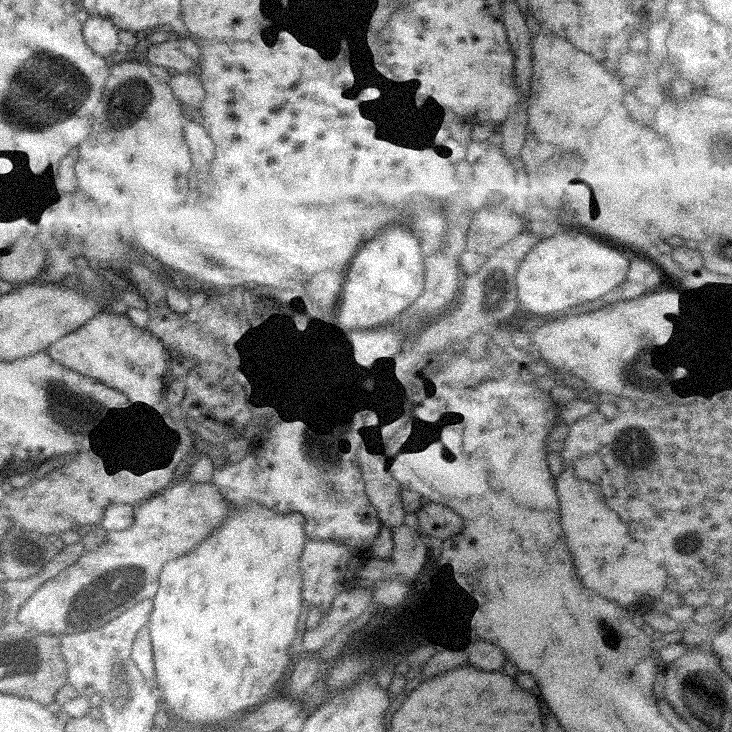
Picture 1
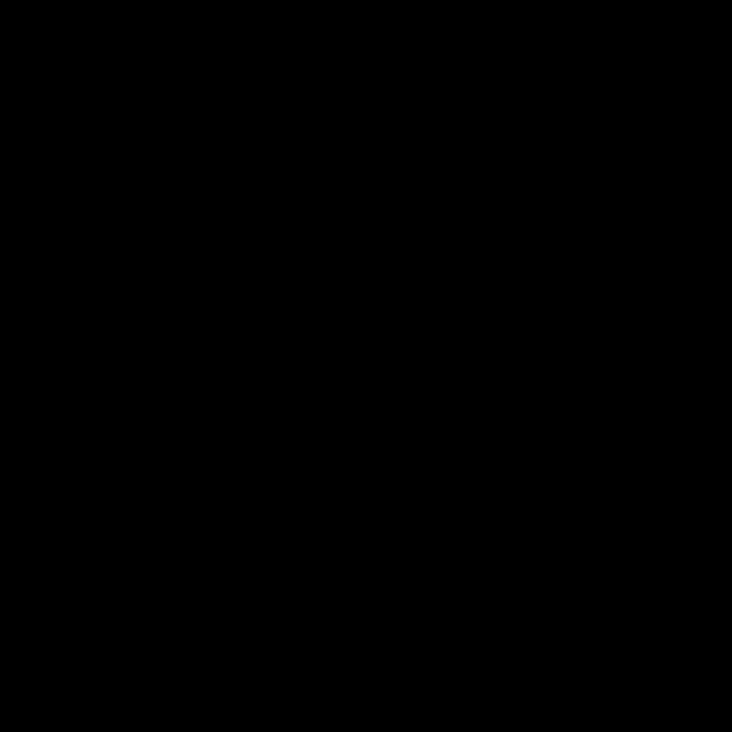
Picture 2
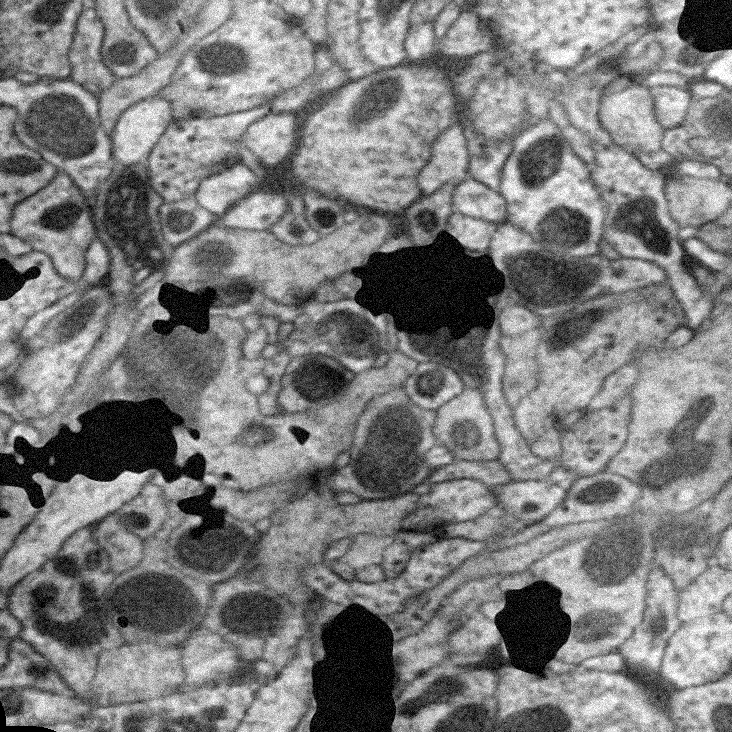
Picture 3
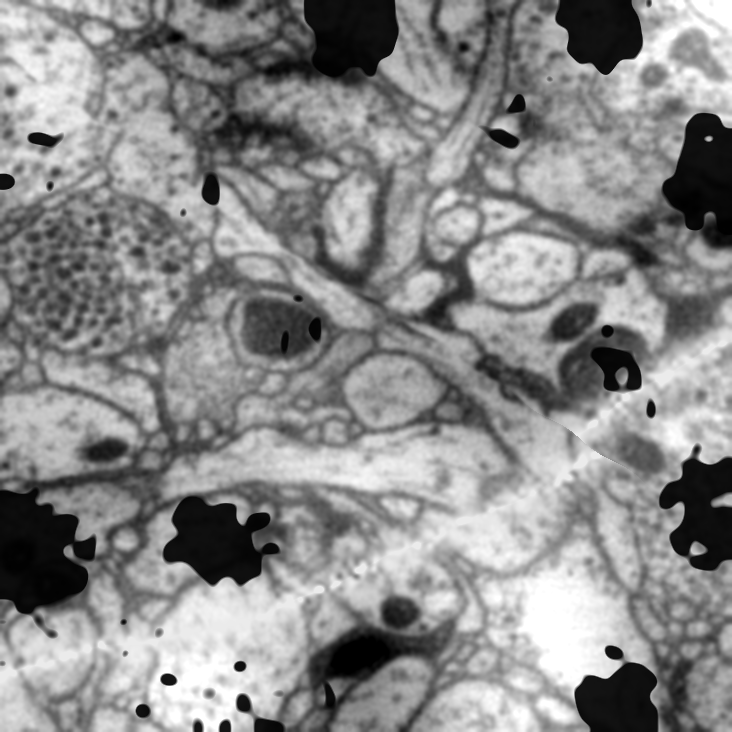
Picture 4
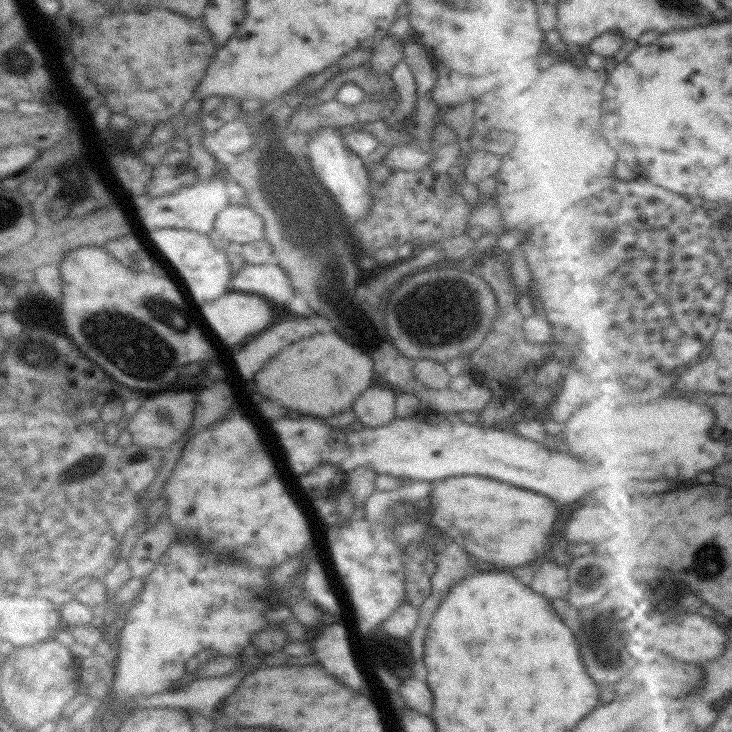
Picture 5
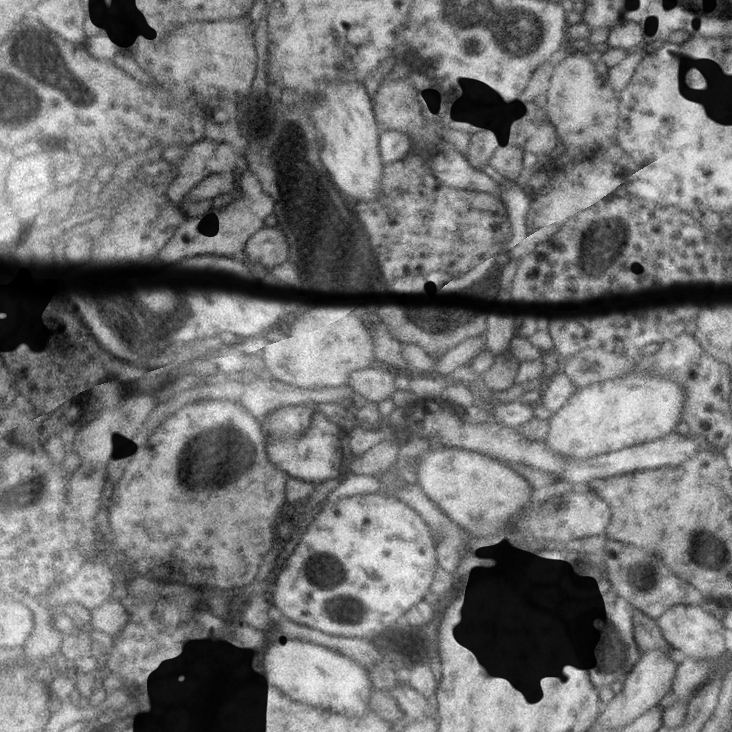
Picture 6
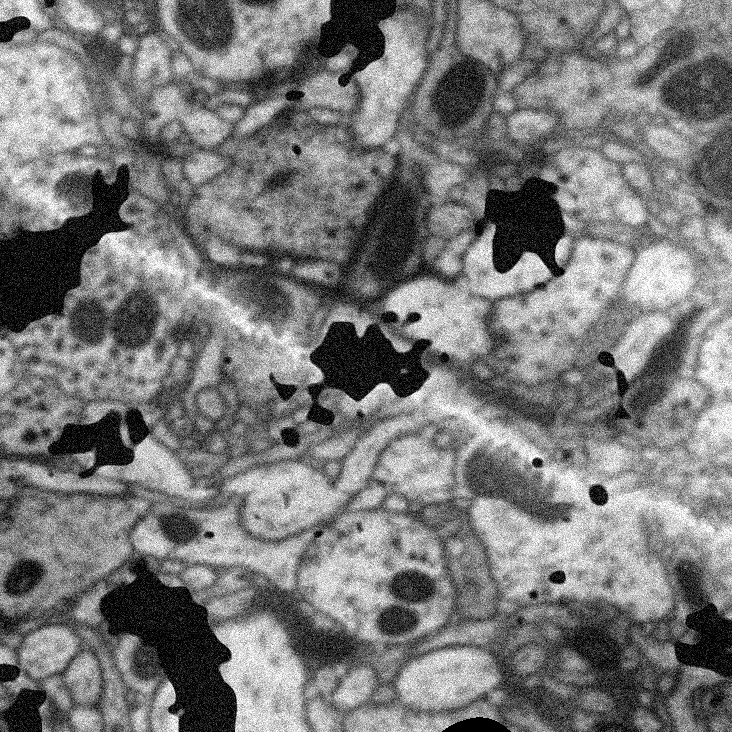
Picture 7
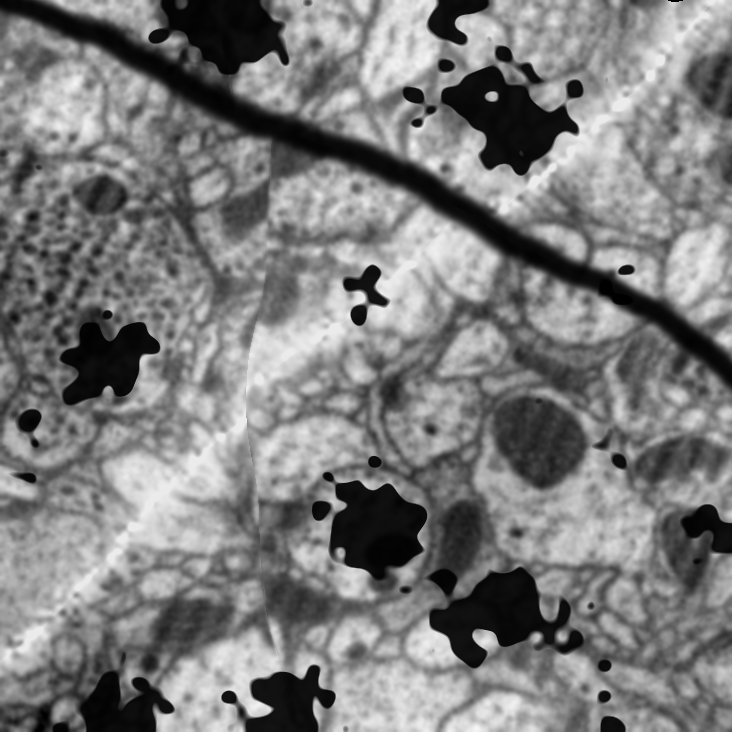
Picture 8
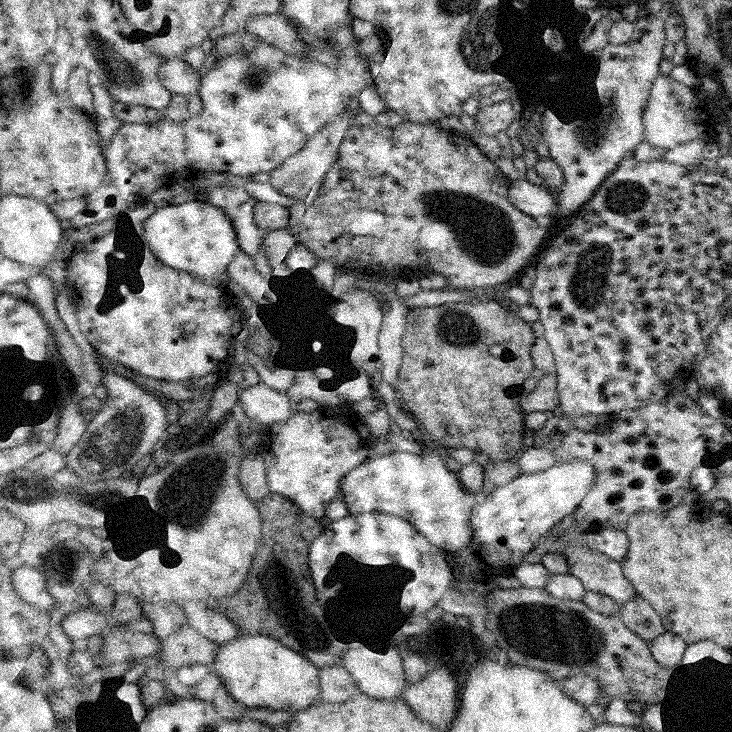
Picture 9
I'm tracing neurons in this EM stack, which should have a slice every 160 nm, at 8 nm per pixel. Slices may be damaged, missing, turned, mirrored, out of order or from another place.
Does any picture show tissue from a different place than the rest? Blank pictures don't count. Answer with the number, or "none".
3

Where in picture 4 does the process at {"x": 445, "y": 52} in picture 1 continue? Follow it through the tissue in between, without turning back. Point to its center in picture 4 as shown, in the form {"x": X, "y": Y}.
{"x": 462, "y": 18}

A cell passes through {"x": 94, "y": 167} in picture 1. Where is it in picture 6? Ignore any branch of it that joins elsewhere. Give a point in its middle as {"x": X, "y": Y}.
{"x": 583, "y": 107}

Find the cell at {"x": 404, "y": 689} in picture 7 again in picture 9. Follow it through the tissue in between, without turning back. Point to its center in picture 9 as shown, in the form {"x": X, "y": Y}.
{"x": 259, "y": 671}

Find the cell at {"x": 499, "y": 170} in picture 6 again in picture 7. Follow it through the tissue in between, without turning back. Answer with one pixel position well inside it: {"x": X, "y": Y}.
{"x": 164, "y": 104}

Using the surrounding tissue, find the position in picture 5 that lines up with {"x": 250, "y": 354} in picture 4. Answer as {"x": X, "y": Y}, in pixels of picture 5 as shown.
{"x": 469, "y": 339}

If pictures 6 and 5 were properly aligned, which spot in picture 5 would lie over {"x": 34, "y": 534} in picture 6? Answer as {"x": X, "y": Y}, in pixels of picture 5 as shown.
{"x": 62, "y": 525}

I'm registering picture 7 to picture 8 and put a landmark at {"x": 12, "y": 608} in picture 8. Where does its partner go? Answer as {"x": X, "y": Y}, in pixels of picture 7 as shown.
{"x": 43, "y": 592}

